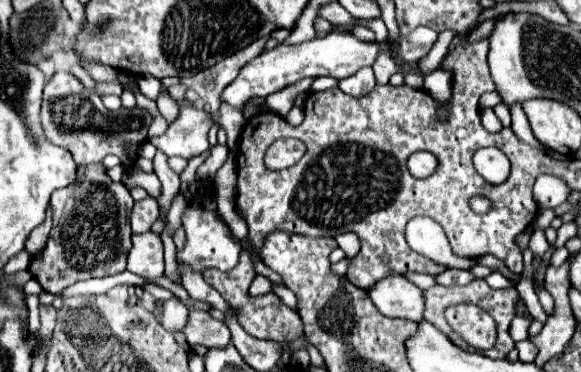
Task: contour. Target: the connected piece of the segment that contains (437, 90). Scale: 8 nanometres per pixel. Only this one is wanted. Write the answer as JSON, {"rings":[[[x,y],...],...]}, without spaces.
{"rings":[[[438,68],[432,74],[428,74],[424,78],[424,92],[428,92],[436,102],[442,104],[438,114],[440,114],[440,118],[446,118],[446,114],[448,114],[446,102],[452,96],[452,72],[444,70],[444,68]]]}

